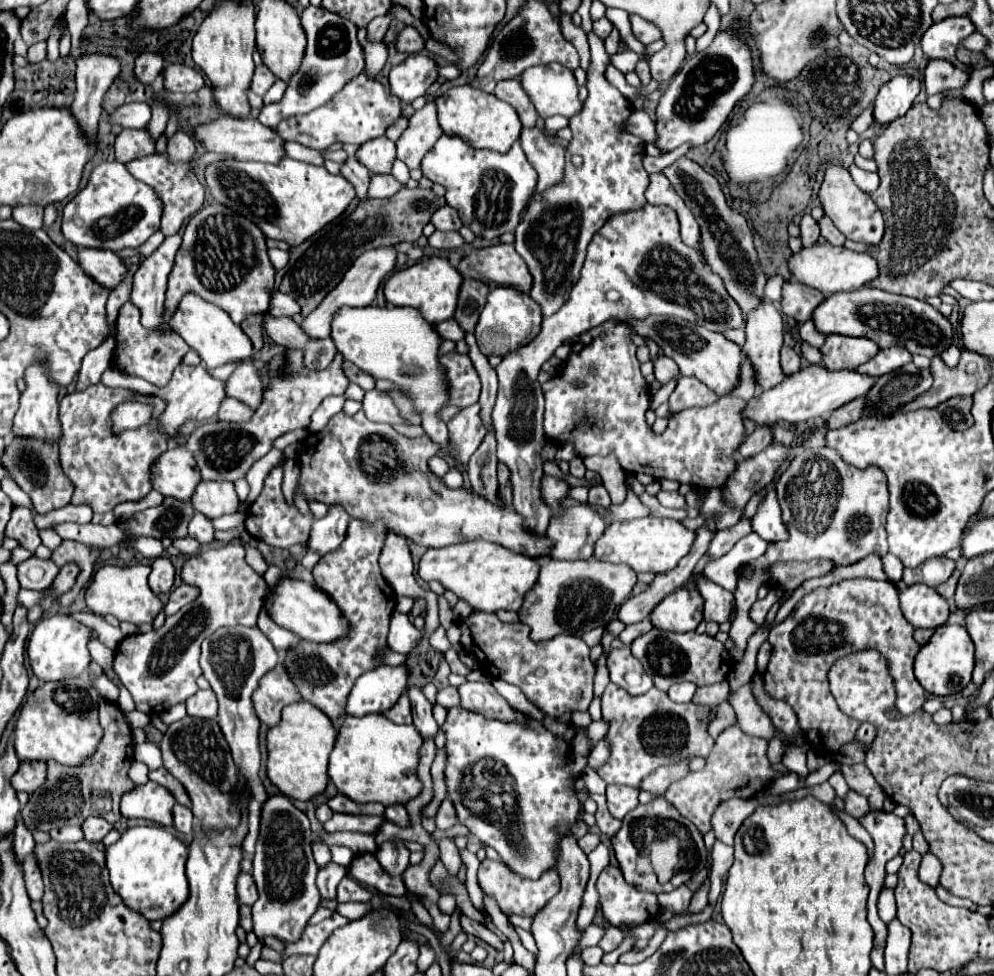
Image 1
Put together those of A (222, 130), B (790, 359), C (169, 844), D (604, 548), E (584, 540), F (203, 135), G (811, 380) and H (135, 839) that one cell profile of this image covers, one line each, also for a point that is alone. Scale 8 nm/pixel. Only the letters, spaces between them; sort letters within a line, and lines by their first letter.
A F
B
C H
D
E
G

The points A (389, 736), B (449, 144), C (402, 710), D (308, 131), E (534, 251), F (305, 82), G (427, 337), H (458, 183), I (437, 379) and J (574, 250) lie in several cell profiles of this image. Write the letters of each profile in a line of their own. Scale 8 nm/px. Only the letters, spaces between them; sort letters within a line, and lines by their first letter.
A
B H
C
D
E J
F
G I

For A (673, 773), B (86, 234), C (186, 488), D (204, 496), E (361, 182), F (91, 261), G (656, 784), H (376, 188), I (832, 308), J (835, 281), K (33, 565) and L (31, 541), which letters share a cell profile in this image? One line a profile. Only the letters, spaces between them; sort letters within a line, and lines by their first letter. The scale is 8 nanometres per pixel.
A G
B
C
D
E
F
H
I
J
K
L

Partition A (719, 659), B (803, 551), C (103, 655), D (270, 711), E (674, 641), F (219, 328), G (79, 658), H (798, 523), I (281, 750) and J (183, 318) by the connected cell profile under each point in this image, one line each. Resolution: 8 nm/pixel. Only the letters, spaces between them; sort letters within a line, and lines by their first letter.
A E
B H
C
D
F J
G
I

